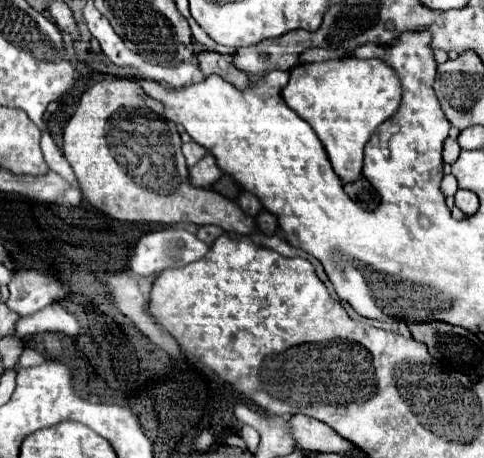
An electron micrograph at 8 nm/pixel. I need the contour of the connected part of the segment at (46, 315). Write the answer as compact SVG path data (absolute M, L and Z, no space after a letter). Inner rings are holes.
M59 303L47 305L35 315L21 317L17 323L17 335L33 335L33 333L43 333L43 331L59 331L65 335L79 335L81 325L73 315L69 315Z

